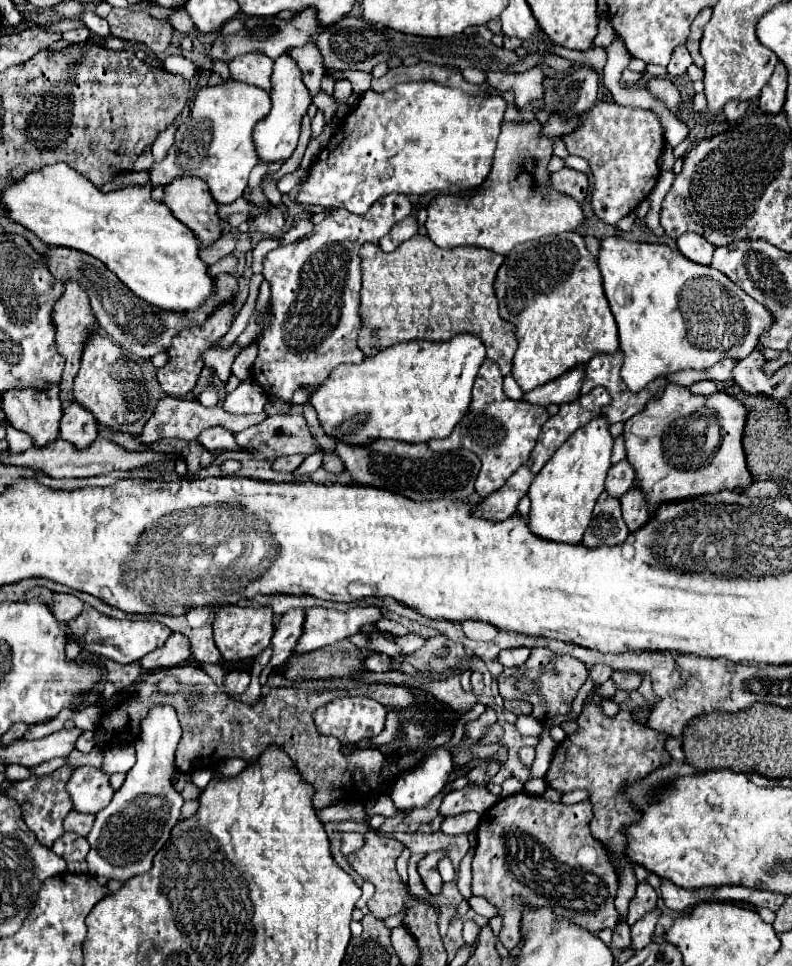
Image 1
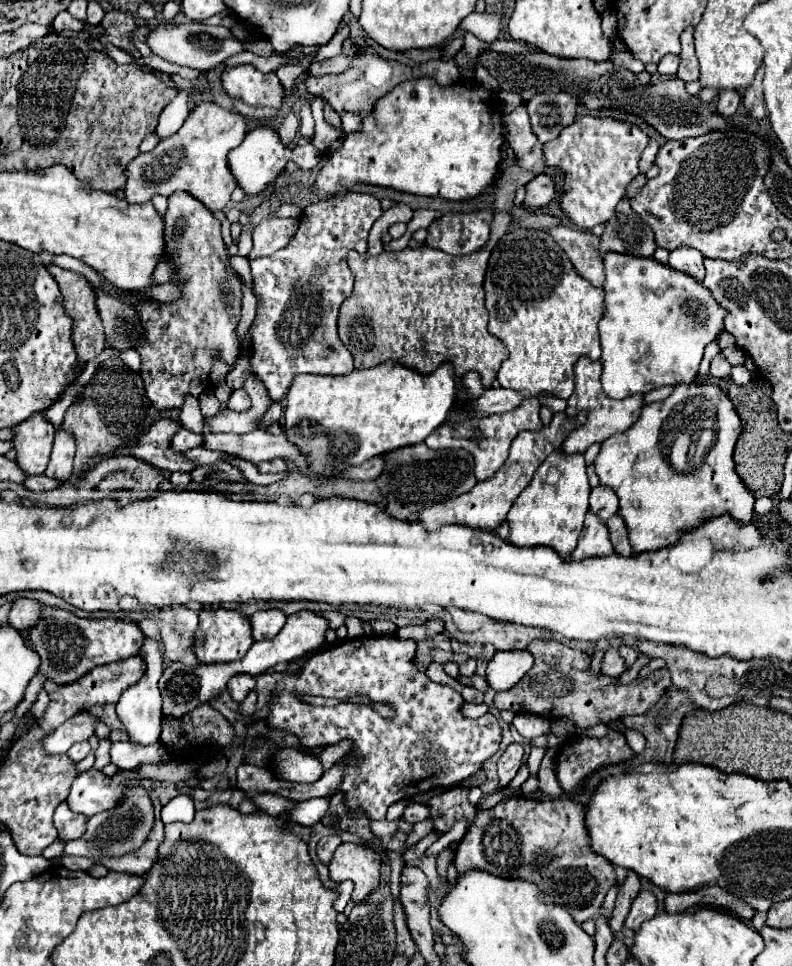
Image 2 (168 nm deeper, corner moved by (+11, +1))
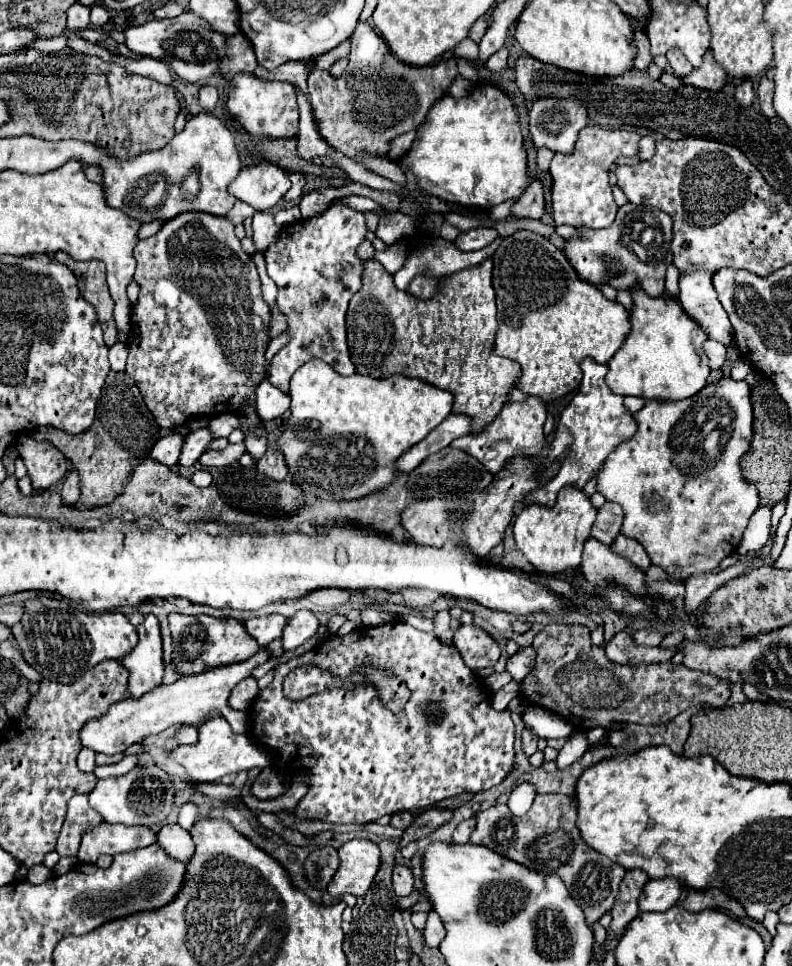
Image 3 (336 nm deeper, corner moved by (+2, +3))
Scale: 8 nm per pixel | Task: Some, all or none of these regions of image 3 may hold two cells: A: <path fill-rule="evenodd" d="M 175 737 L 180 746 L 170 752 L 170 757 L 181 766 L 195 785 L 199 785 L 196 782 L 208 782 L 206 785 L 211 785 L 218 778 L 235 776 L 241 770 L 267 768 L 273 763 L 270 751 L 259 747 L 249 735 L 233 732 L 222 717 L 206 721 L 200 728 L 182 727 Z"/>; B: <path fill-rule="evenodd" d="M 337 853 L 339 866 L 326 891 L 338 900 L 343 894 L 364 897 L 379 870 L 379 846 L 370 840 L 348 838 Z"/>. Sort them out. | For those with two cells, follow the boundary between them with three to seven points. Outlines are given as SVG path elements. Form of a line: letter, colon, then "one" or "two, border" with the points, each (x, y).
A: two, border (198, 728), (198, 739), (193, 744), (180, 745)
B: one

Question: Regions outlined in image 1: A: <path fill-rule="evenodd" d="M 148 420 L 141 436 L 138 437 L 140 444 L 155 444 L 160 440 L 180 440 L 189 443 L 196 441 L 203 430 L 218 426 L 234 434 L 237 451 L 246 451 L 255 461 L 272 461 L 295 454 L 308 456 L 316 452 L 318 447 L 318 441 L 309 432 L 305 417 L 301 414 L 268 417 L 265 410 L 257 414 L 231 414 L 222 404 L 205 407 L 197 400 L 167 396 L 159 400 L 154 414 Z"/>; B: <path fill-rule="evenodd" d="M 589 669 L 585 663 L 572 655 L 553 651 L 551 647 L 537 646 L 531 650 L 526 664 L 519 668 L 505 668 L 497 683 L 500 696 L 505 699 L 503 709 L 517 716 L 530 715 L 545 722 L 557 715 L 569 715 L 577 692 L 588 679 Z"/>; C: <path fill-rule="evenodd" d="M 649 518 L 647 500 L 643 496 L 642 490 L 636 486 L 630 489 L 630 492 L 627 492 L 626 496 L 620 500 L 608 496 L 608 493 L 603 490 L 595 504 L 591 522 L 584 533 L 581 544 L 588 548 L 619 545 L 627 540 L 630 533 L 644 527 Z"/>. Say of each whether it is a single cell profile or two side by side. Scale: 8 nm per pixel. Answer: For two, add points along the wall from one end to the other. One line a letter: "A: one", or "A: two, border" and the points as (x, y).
A: two, border (268, 418), (251, 425), (234, 434)
B: two, border (505, 700), (525, 700), (531, 707), (532, 713)
C: two, border (620, 500), (621, 515), (630, 532)

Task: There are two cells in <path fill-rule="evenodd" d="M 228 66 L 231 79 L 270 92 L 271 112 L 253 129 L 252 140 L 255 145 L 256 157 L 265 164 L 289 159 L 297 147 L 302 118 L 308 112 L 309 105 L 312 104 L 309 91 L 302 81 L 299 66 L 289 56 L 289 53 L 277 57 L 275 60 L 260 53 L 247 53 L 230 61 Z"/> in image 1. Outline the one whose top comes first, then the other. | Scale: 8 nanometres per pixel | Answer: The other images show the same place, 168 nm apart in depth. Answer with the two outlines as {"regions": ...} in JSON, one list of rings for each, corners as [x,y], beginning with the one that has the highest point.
{"regions":[[[[247,53],[230,61],[228,68],[231,72],[231,79],[270,92],[273,65],[274,59],[260,53]]],[[[289,53],[283,54],[283,56],[274,60],[271,83],[271,112],[259,124],[255,125],[252,134],[256,157],[265,164],[285,161],[291,157],[297,147],[302,118],[308,112],[309,105],[312,104],[309,91],[302,81],[299,66],[289,56]]]]}

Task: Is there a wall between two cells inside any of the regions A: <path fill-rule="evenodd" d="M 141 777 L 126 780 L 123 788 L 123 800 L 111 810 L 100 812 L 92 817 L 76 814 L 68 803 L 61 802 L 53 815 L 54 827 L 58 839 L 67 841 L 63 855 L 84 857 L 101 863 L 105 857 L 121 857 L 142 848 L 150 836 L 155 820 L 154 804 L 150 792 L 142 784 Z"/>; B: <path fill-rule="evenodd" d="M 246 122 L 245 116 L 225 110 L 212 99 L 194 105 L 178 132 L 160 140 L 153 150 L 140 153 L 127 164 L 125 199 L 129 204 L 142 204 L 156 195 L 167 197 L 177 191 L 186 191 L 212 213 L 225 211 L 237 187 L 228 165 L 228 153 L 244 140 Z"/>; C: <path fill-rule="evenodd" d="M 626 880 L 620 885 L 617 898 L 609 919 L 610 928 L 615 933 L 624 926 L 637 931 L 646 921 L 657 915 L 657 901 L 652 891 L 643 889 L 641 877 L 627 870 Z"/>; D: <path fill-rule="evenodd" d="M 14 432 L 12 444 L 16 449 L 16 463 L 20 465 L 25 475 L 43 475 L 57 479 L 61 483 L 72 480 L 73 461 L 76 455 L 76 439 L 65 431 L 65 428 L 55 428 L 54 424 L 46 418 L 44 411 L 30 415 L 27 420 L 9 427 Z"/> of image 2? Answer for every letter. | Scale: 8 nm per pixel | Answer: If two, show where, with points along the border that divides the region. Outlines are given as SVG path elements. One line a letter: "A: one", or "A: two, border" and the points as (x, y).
A: two, border (87, 817), (83, 834), (78, 838), (67, 841)
B: one
C: two, border (642, 888), (630, 904), (624, 920), (625, 925)
D: two, border (57, 428), (53, 436), (49, 459), (43, 473)

